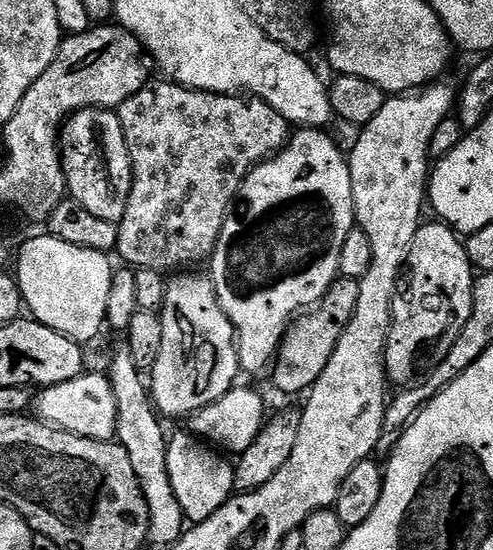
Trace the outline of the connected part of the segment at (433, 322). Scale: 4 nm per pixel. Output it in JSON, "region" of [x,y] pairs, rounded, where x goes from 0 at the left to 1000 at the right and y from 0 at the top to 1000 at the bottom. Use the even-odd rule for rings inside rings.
{"region":[[[860,404],[842,427],[793,556],[781,673],[795,698],[840,698],[848,675],[864,676],[892,660],[959,562],[966,502],[941,436],[905,405],[880,404]]]}

